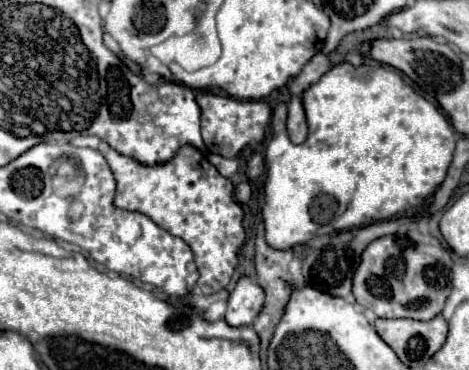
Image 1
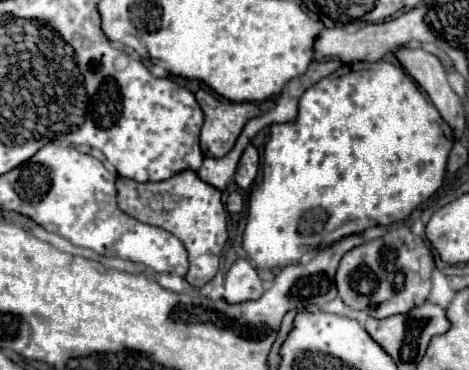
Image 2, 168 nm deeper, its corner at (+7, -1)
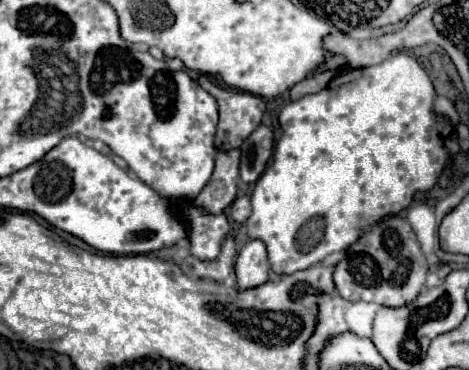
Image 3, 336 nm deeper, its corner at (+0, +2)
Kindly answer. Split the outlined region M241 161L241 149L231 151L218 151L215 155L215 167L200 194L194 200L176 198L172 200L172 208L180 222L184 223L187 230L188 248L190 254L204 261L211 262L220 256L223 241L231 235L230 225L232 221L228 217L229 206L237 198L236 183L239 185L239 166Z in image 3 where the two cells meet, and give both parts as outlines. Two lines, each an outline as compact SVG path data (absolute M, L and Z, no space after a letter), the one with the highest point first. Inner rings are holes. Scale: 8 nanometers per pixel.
M241 149L218 151L215 155L215 167L200 194L193 200L198 207L207 209L213 214L228 211L231 203L237 198L236 183L239 185L239 166Z
M185 198L172 200L172 208L187 230L190 254L204 262L218 259L223 241L232 233L228 213L213 214Z

